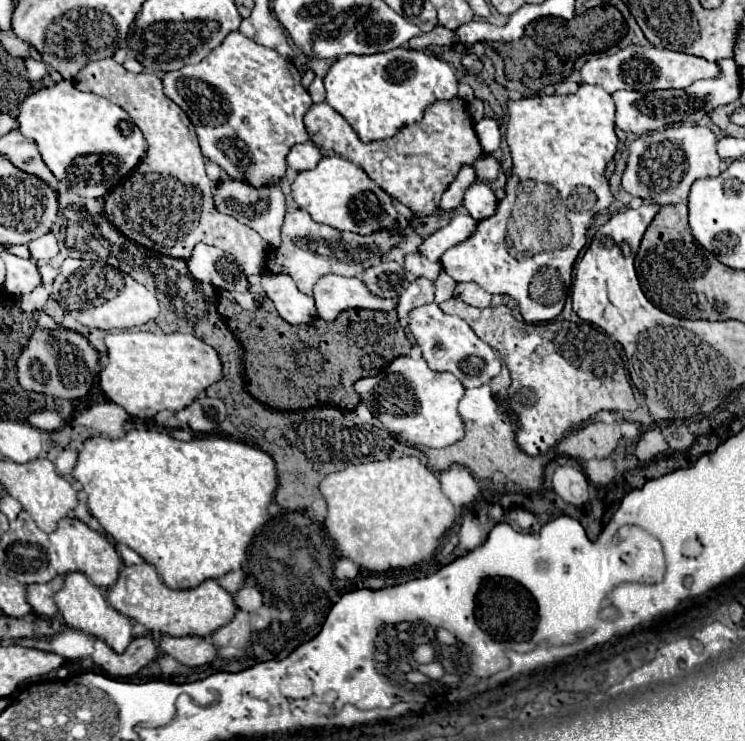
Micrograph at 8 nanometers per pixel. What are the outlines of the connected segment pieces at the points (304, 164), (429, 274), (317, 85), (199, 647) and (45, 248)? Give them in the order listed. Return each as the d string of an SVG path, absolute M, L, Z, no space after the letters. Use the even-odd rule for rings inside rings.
M305 142L305 144L297 144L291 148L291 152L287 156L287 164L289 164L289 168L303 172L303 170L315 168L321 158L323 158L321 150L313 142Z
M413 252L413 254L409 254L409 256L405 258L405 270L407 270L413 278L427 278L427 280L435 282L437 276L439 276L441 266L429 262L427 258L421 258L421 254Z
M315 78L315 80L311 82L309 94L311 94L311 98L313 98L313 102L315 102L315 104L325 100L325 88L323 88L323 80L321 80L321 78Z
M163 636L159 648L185 666L203 666L213 662L217 656L217 648L213 646L213 642L199 636Z
M49 232L49 234L45 234L45 236L41 236L41 238L33 240L33 242L29 242L27 248L29 248L33 260L49 260L49 258L57 256L57 252L59 252L57 238L53 236L53 232Z

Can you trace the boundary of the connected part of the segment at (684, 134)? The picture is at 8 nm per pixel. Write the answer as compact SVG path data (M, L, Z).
M681 126L681 128L669 128L665 132L651 132L645 138L637 138L629 146L629 162L627 170L623 174L623 188L631 196L639 196L643 200L651 200L659 206L665 204L679 204L687 202L689 188L699 178L715 178L721 172L721 158L717 154L717 136L705 128L705 126Z

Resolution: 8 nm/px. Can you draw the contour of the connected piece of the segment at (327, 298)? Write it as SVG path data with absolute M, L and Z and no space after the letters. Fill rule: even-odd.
M337 274L321 276L313 288L315 308L319 318L331 322L339 312L349 308L369 310L393 310L397 304L385 298L373 298L359 278L345 278Z

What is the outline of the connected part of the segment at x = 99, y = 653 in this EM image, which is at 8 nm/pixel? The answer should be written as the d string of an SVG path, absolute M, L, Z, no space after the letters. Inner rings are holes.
M149 636L135 638L123 654L117 654L103 640L95 640L93 662L101 666L113 678L125 678L137 674L143 666L151 664L157 658L157 646Z

